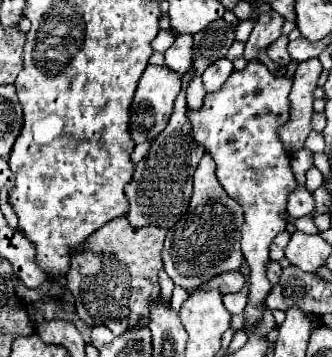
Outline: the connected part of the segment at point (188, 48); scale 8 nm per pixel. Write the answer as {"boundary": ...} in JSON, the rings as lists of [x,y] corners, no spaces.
{"boundary":[[[180,34],[176,42],[164,52],[164,66],[178,74],[186,74],[192,68],[192,36]]]}

